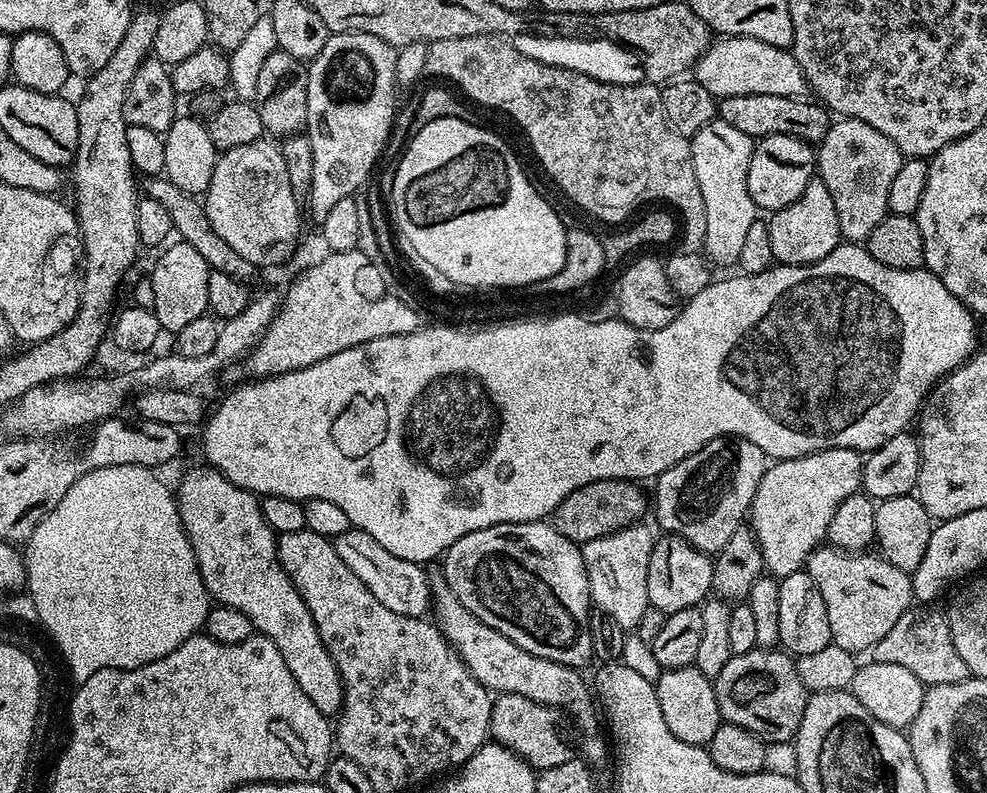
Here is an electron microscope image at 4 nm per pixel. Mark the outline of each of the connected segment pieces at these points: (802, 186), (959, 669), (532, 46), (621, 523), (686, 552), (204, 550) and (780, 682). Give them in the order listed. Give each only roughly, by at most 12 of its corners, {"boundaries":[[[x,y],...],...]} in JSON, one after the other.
{"boundaries":[[[755,141],[746,186],[757,209],[790,206],[815,172],[809,141]],[[913,606],[872,660],[902,666],[924,685],[970,673],[947,615]],[[519,32],[510,43],[544,65],[636,85],[636,52],[608,39]],[[599,480],[562,498],[550,522],[583,546],[643,521],[639,483]],[[682,537],[653,543],[649,605],[666,614],[712,592],[712,561]],[[211,466],[174,495],[209,597],[278,646],[320,712],[344,683],[256,493]],[[756,647],[714,677],[723,723],[795,741],[810,693]]]}

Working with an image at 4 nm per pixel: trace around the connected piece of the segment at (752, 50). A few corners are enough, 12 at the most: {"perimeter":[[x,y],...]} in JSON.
{"perimeter":[[713,39],[694,78],[717,98],[810,92],[789,49]]}

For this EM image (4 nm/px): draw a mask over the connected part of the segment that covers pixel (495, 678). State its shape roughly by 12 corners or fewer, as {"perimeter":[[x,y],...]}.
{"perimeter":[[442,578],[434,623],[478,682],[559,708],[589,765],[610,744],[581,673],[486,626]]}

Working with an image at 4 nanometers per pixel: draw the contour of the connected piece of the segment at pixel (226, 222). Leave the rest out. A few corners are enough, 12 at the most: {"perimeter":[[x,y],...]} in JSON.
{"perimeter":[[281,145],[221,151],[202,203],[257,269],[286,263],[301,201]]}

